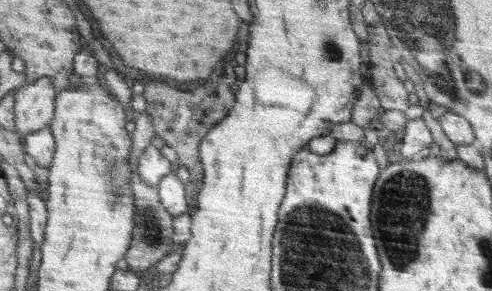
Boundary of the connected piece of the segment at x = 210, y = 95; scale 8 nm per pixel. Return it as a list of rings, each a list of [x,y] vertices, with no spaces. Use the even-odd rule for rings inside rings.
[[[220,62],[208,80],[196,84],[193,90],[183,92],[172,88],[167,82],[148,82],[142,96],[146,100],[145,113],[150,114],[155,136],[162,138],[178,155],[178,162],[186,166],[190,182],[198,187],[203,182],[203,165],[199,158],[199,146],[206,132],[223,120],[235,104],[235,96],[244,82],[234,74],[228,62]]]

